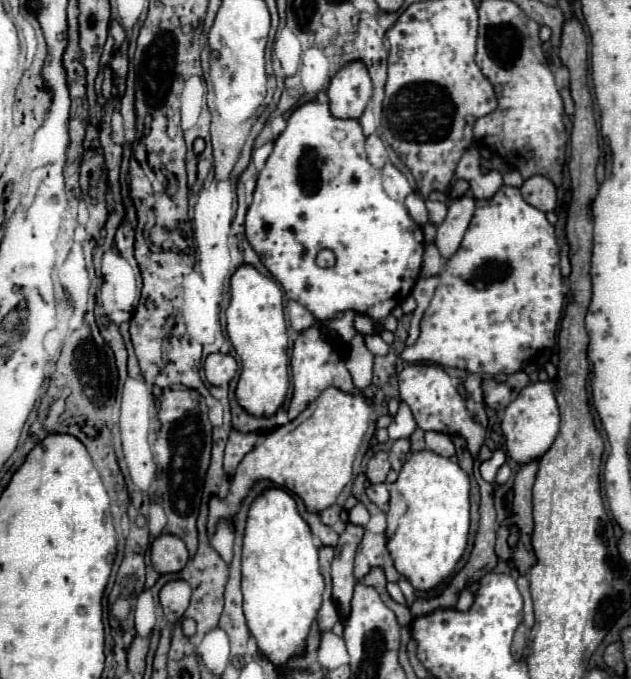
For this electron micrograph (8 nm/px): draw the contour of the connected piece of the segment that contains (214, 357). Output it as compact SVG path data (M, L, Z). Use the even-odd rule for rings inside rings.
M209 354L203 362L207 382L213 386L223 386L227 384L235 374L237 374L237 360L229 354Z

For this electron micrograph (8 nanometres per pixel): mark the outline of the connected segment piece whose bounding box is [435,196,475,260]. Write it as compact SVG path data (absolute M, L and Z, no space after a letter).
M461 196L449 204L449 212L447 212L443 224L437 228L437 236L435 236L435 244L445 260L451 254L455 254L455 250L459 248L463 234L473 218L473 212L475 212L473 196Z

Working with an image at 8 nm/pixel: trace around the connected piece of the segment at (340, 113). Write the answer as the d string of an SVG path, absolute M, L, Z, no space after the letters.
M351 62L337 72L327 88L329 108L335 118L361 118L371 98L371 78L361 62Z

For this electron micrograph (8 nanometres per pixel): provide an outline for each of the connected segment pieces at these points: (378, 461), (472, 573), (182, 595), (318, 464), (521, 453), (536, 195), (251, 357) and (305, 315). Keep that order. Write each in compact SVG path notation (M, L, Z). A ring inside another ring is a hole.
M375 452L367 462L365 476L369 478L371 484L379 484L379 482L385 482L385 476L389 470L391 470L391 464L387 458L387 452Z
M477 474L477 482L481 486L481 508L479 508L479 514L481 514L481 520L479 520L479 532L477 532L477 538L475 538L475 546L473 546L473 552L469 556L469 562L465 564L463 570L459 570L453 580L449 582L449 586L443 590L441 596L437 598L431 598L431 600L415 600L411 604L411 614L413 618L419 618L419 616L425 616L425 614L431 614L435 610L445 610L445 608L455 608L457 604L457 594L461 590L465 590L467 586L471 586L473 582L477 582L479 578L483 578L487 572L491 572L495 566L497 566L497 556L495 556L495 534L497 534L497 512L495 512L495 504L493 504L493 486L487 484L485 480L479 478Z
M171 580L161 588L159 598L161 598L165 618L171 624L175 624L175 622L179 622L183 618L187 606L189 606L191 586L185 580Z
M327 388L315 402L311 402L311 406L307 406L307 410L303 410L303 414L261 438L251 454L239 462L227 498L221 500L219 496L211 496L207 520L209 538L215 534L219 520L233 522L233 516L239 512L241 502L257 480L269 480L295 492L303 500L307 512L323 512L329 508L353 476L353 460L367 430L369 414L373 414L371 396L351 396Z
M551 380L549 382L535 382L525 386L519 392L519 398L511 402L501 420L501 430L505 436L507 444L507 454L517 462L517 464L529 464L533 460L539 460L555 442L555 436L559 432L559 408L553 396Z
M531 176L529 180L525 180L525 184L521 186L521 194L527 204L543 212L551 212L555 208L557 192L555 192L553 182L545 176Z
M243 264L231 278L231 302L227 308L227 336L241 358L241 376L235 398L251 416L273 416L285 402L289 390L287 326L283 314L283 292L273 278Z
M289 300L289 302L287 302L287 312L289 312L291 326L293 326L297 332L303 332L303 330L307 330L307 326L317 324L315 316L313 316L311 312L307 312L299 302Z

